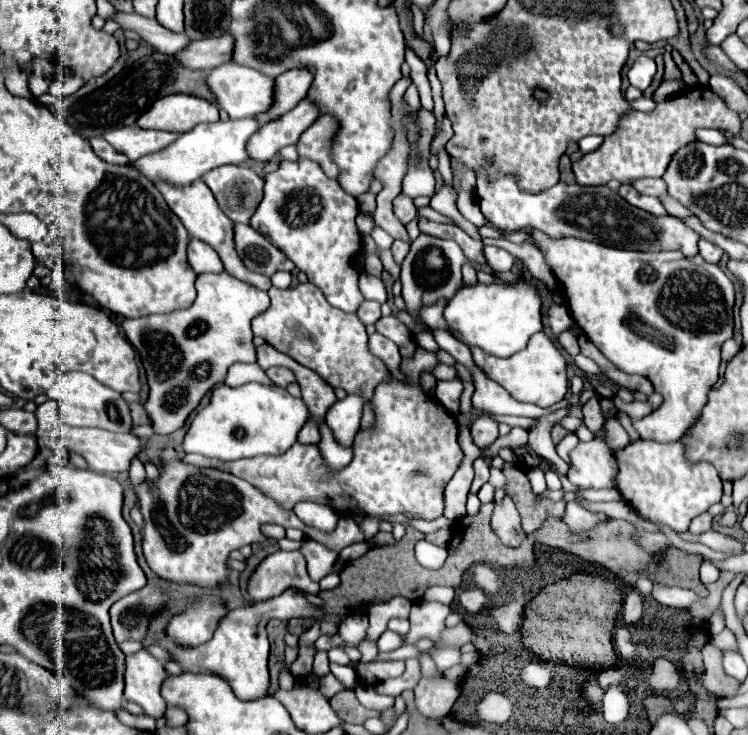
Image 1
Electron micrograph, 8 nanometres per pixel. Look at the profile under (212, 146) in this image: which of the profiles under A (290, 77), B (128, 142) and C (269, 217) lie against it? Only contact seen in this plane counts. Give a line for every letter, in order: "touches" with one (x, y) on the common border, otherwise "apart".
A: touches (256, 121)
B: touches (156, 151)
C: apart

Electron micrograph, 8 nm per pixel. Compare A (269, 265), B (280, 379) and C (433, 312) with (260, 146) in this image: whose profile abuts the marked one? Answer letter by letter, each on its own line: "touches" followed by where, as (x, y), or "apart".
A: apart
B: apart
C: apart

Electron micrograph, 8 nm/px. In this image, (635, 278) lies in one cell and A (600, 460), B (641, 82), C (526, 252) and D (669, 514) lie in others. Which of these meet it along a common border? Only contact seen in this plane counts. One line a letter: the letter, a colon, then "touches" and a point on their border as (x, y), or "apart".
A: apart
B: apart
C: touches (548, 265)
D: touches (659, 441)

